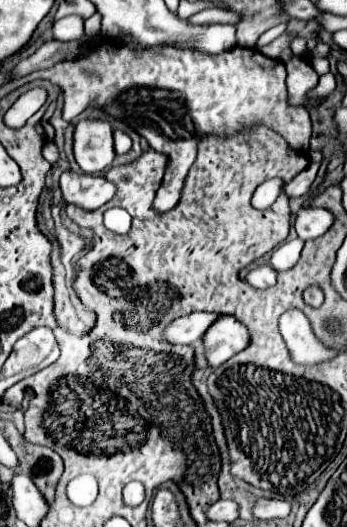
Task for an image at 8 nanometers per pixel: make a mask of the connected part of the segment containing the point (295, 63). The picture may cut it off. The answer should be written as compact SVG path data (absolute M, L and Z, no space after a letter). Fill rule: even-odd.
M294 56L292 60L288 60L286 72L288 72L286 88L290 106L314 108L326 100L326 98L308 98L308 92L318 84L318 74L310 68L310 62L306 58Z

